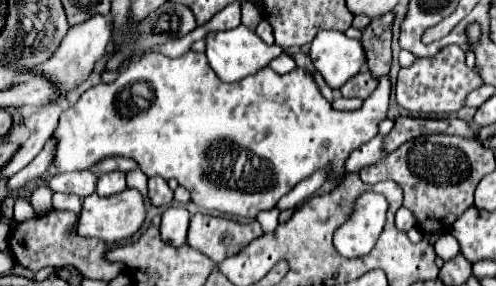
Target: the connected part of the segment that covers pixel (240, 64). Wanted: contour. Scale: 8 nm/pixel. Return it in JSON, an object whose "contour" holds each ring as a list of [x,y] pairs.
{"contour":[[[243,24],[237,26],[237,28],[233,28],[233,30],[209,34],[207,36],[207,50],[205,50],[211,68],[215,70],[215,74],[223,82],[239,82],[241,78],[251,76],[251,74],[267,68],[269,62],[273,58],[277,58],[281,52],[283,52],[281,46],[277,46],[277,44],[267,46],[251,28],[247,28]]]}

